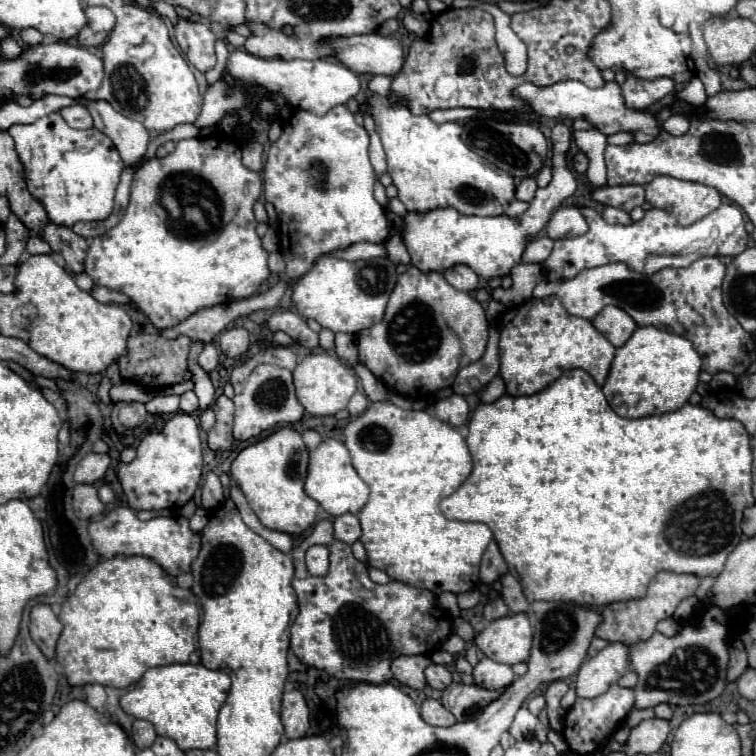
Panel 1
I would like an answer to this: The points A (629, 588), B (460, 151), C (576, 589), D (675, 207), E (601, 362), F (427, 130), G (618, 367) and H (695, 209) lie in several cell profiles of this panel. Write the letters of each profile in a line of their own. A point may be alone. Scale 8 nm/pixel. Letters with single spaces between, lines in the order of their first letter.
A C
B F
D H
E
G

